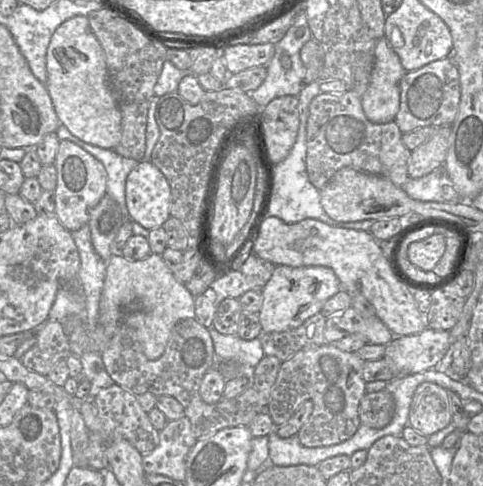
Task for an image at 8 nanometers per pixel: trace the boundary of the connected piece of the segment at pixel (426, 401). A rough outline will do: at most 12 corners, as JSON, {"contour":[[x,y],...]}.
{"contour":[[433,382],[415,390],[409,425],[429,437],[453,414],[448,391]]}

